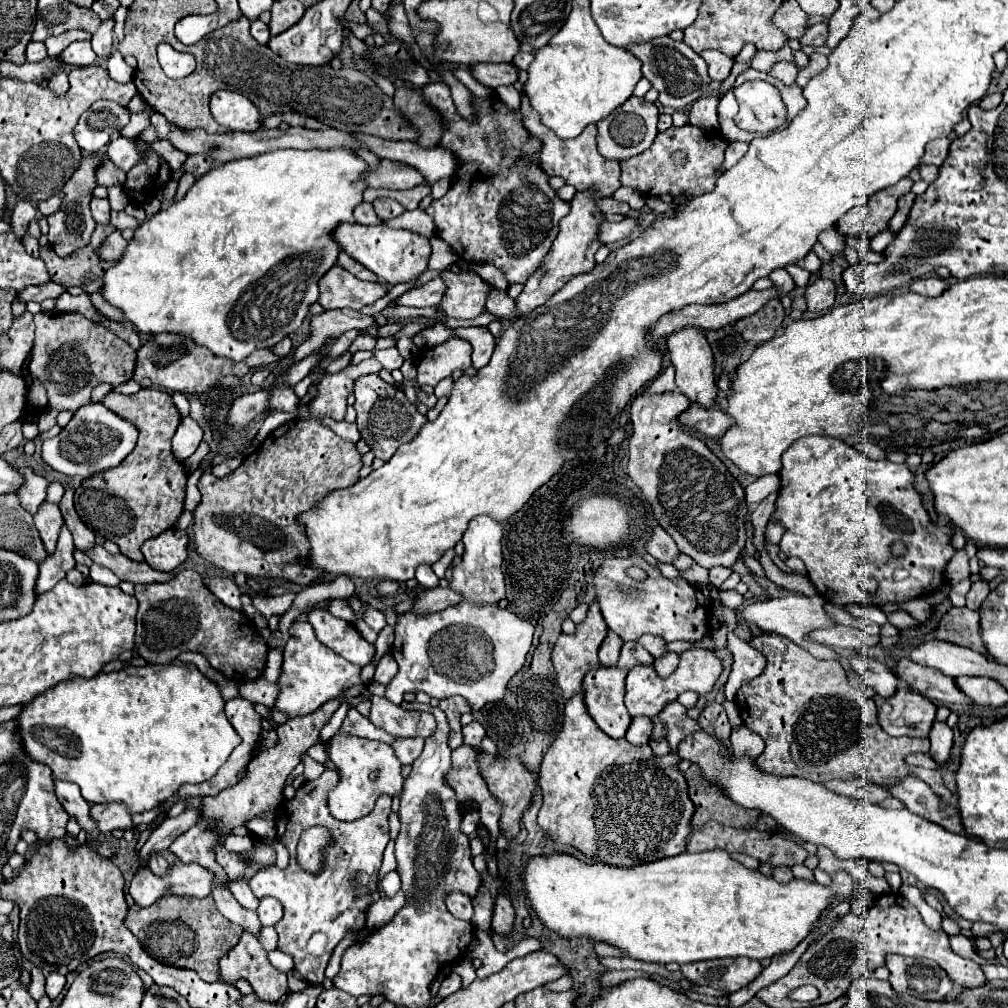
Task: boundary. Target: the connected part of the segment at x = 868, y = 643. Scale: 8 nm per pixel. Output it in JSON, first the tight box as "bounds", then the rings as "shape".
{"bounds":[809,624,879,648],"shape":[[[835,624],[833,628],[821,628],[813,630],[809,634],[809,640],[831,646],[831,648],[871,648],[879,642],[879,636],[869,636],[863,630],[855,626],[843,626]]]}

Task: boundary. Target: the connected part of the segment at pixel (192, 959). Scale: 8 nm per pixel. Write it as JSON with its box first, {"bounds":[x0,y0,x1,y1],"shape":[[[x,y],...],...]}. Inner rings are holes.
{"bounds":[125,896,243,982],"shape":[[[169,896],[157,900],[157,904],[149,908],[135,904],[129,908],[125,924],[155,960],[177,968],[191,968],[205,982],[215,982],[219,978],[219,958],[237,944],[243,930],[241,926],[229,924],[229,920],[217,912],[211,896],[201,900],[181,900],[181,896]]]}

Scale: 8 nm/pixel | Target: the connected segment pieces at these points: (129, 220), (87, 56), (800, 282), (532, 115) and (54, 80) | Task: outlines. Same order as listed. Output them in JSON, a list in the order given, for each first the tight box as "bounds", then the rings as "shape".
[{"bounds":[111,212,137,230],"shape":[[[111,212],[111,224],[119,230],[123,228],[137,228],[137,220],[125,212]]]},{"bounds":[61,42,95,66],"shape":[[[73,42],[65,48],[65,52],[61,54],[63,62],[71,64],[71,66],[89,66],[95,62],[95,52],[91,50],[91,44],[85,42]]]},{"bounds":[785,264,811,286],"shape":[[[789,264],[785,270],[791,274],[791,278],[795,280],[797,286],[807,286],[811,272],[807,272],[805,268],[801,268],[801,266],[797,266],[797,264]]]},{"bounds":[521,96,621,198],"shape":[[[521,96],[521,110],[523,110],[523,126],[537,136],[543,142],[543,150],[541,150],[541,160],[543,160],[543,168],[545,172],[549,172],[549,176],[561,176],[565,178],[567,184],[575,186],[579,192],[583,190],[593,190],[595,188],[595,196],[605,198],[605,196],[613,196],[613,192],[621,186],[619,184],[619,162],[617,160],[609,160],[603,158],[597,152],[597,126],[591,124],[583,130],[583,134],[575,140],[561,140],[553,130],[545,128],[539,120],[539,114],[529,106],[527,98]]]},{"bounds":[49,72,69,96],"shape":[[[57,72],[57,74],[53,74],[51,80],[49,80],[49,88],[51,88],[57,96],[63,96],[65,90],[69,90],[67,74],[65,74],[65,72]]]}]

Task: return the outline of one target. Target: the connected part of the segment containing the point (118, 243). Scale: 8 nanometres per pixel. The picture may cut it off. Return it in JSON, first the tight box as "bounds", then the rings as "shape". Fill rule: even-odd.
{"bounds":[97,230,127,262],"shape":[[[115,230],[115,232],[109,234],[109,236],[105,238],[105,242],[99,246],[97,256],[99,256],[99,260],[103,260],[103,262],[117,262],[117,260],[121,258],[125,246],[127,246],[127,240],[121,236],[119,230]]]}

